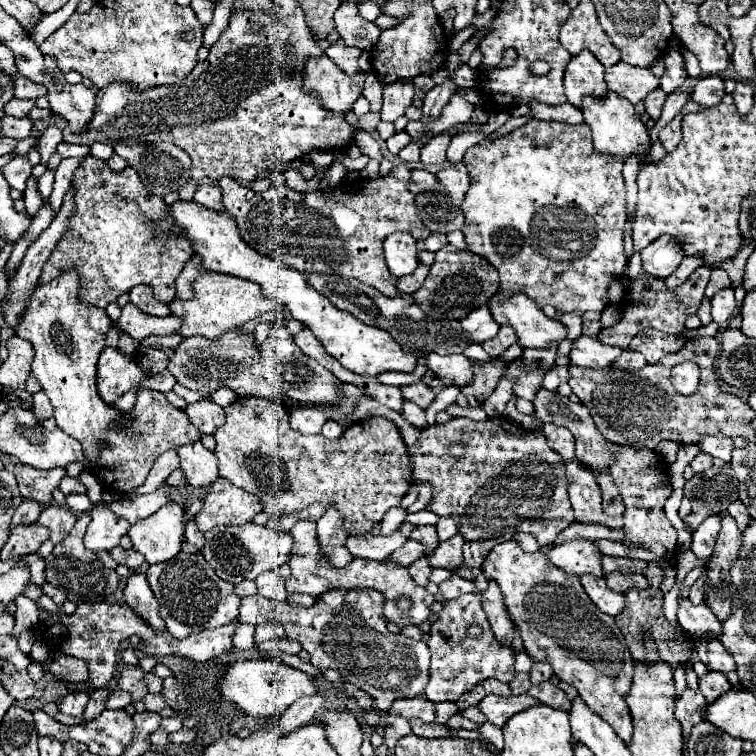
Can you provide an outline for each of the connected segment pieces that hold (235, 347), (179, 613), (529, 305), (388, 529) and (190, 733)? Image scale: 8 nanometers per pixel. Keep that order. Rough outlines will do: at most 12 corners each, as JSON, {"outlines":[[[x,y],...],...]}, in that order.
{"outlines":[[[254,334],[184,338],[168,356],[178,384],[264,398]],[[202,554],[146,578],[168,632],[188,638],[238,618],[240,598]],[[496,292],[486,306],[514,328],[522,348],[566,338],[564,324],[544,316],[524,292]],[[392,508],[380,520],[382,534],[390,536],[406,522],[404,508]],[[182,728],[170,734],[170,742],[188,744],[196,738],[196,730]]]}

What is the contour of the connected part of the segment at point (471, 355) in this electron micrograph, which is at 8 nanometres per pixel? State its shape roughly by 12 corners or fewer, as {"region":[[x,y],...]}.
{"region":[[477,343],[465,346],[463,354],[468,359],[484,362],[491,357]]}

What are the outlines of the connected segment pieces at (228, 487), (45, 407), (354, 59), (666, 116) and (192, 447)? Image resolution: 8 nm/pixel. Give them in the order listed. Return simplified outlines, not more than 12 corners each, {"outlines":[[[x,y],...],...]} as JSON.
{"outlines":[[[220,478],[196,526],[240,526],[260,512],[256,496]],[[44,392],[34,394],[34,416],[40,422],[52,416]],[[338,40],[326,48],[326,54],[348,76],[358,72],[360,48]],[[672,92],[662,118],[648,130],[652,142],[658,132],[682,110],[688,100],[684,92]],[[202,442],[178,448],[186,488],[210,488],[218,460]]]}

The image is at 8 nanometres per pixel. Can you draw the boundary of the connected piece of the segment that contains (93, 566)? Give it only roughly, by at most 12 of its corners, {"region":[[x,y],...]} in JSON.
{"region":[[80,514],[46,558],[46,578],[76,604],[108,600],[118,574],[82,544]]}

